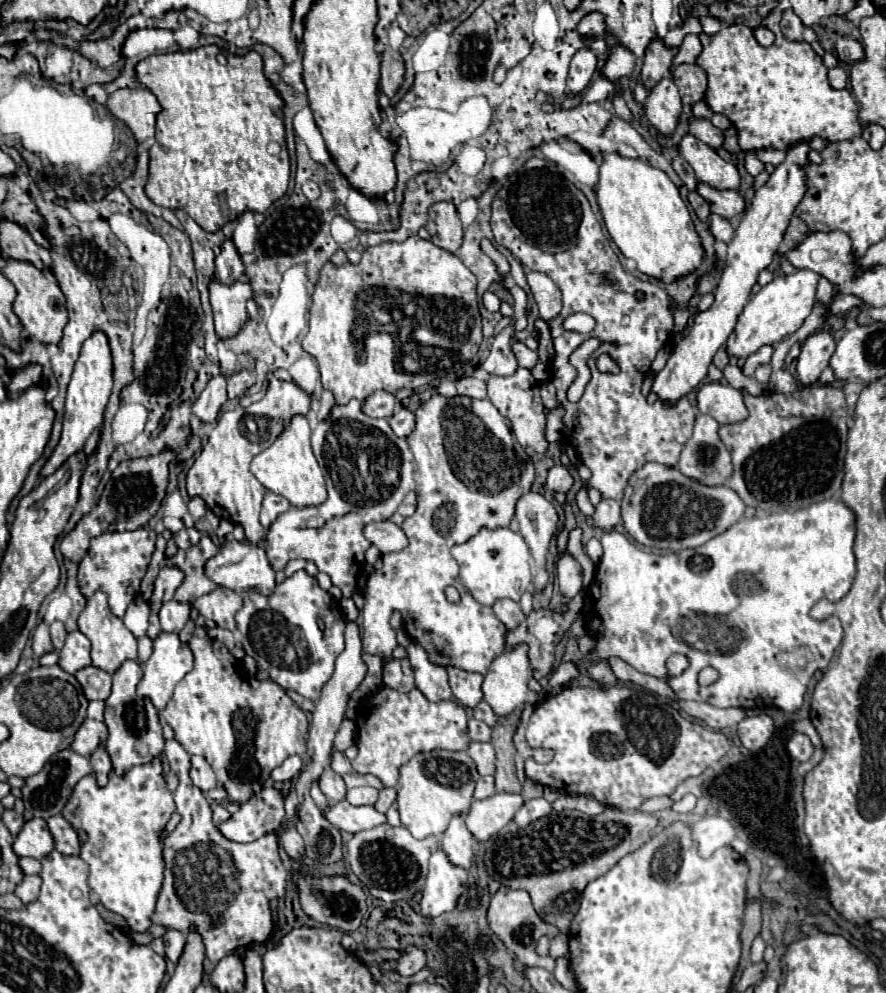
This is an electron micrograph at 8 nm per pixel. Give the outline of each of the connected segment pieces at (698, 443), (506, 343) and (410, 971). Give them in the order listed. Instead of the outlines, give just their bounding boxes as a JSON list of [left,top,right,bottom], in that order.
[[678,414,732,486],[482,326,518,376],[398,946,426,976]]

